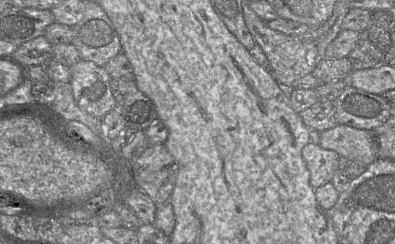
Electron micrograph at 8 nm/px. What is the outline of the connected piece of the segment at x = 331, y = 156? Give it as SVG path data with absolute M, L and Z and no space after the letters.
M309 142L302 149L302 157L310 172L310 184L317 189L329 183L337 170L340 156L319 144Z

